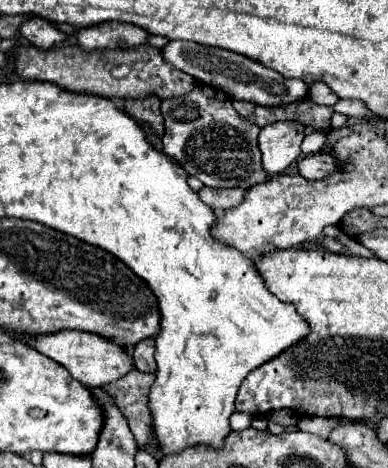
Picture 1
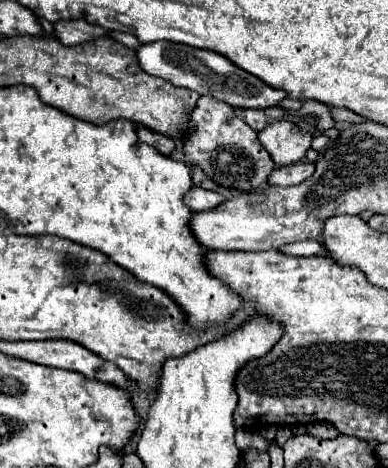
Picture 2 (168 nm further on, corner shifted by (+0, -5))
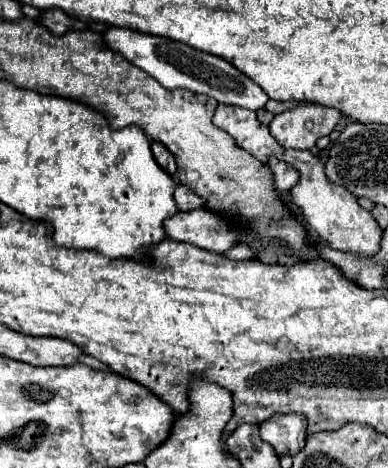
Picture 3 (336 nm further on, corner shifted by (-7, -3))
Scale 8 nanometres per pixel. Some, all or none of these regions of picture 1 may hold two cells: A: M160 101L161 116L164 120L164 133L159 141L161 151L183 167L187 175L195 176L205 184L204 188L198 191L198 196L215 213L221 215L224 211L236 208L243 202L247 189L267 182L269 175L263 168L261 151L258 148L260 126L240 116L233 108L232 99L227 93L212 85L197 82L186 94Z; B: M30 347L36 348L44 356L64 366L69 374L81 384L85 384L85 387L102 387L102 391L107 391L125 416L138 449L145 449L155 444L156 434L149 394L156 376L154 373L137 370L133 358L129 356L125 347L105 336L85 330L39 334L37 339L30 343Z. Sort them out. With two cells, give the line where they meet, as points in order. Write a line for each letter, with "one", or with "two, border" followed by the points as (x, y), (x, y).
A: two, border (205, 186), (217, 188), (244, 187), (246, 189)
B: two, border (134, 367), (118, 379), (101, 386)

